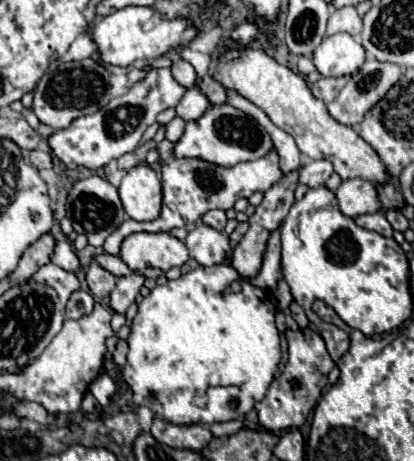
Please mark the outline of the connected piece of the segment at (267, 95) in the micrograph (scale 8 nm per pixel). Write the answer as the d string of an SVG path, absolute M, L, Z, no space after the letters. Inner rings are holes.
M238 49L234 51L228 51L226 55L220 57L218 61L218 67L214 71L214 79L218 79L224 87L228 89L234 89L238 91L242 97L246 97L248 101L252 101L254 105L258 105L270 119L274 125L278 125L280 129L284 129L286 133L290 133L294 139L296 139L296 145L298 149L310 157L310 159L328 159L332 165L334 165L334 171L346 181L346 179L354 179L354 177L360 177L360 179L366 179L366 181L372 181L374 185L386 185L390 183L390 175L382 163L382 159L378 157L378 153L352 129L352 127L346 127L346 125L340 125L336 119L332 119L326 111L326 105L316 99L306 83L306 79L294 71L290 71L288 67L284 65L278 65L272 57L268 57L262 49L244 49L242 53Z

